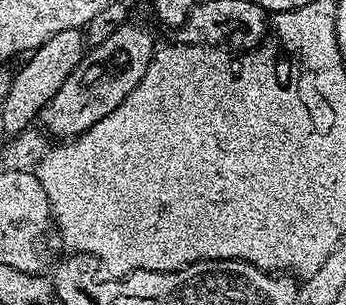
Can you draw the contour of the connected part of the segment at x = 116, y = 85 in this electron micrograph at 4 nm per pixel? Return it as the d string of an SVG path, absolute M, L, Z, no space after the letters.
M128 22L118 28L101 45L90 49L73 74L65 78L61 90L57 90L57 94L53 94L53 98L43 108L42 127L52 137L63 136L59 138L74 138L89 131L94 124L101 122L101 118L117 110L123 99L139 85L141 78L145 78L145 70L156 51L157 44L151 41L150 34L141 25Z

